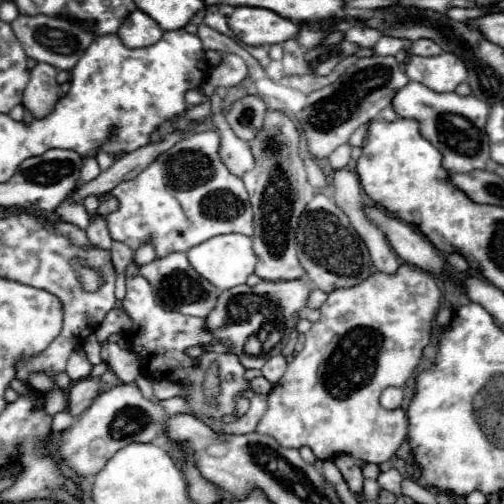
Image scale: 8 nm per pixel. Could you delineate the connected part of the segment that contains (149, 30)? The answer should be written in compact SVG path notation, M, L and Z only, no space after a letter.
M137 9L123 21L117 35L127 47L135 49L135 47L149 47L157 43L163 35L163 29L147 13Z

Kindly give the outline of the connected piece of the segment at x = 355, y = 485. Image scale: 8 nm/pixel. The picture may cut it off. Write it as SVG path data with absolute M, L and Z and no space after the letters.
M337 455L337 457L333 459L333 463L335 463L335 465L339 467L339 471L343 473L343 477L345 477L345 481L347 481L349 489L351 489L353 493L361 493L363 481L365 481L365 475L363 475L361 467L359 467L351 457L347 457L347 455Z

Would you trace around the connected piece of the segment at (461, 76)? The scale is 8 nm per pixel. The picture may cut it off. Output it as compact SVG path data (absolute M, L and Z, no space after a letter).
M441 53L435 57L411 55L407 71L411 81L419 81L433 91L455 91L457 85L467 81L467 67L455 53Z

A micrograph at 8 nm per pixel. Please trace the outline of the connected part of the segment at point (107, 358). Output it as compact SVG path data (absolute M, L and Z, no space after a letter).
M105 343L101 347L101 359L123 383L133 383L135 377L141 373L141 363L137 355L129 349L119 347L117 343Z

